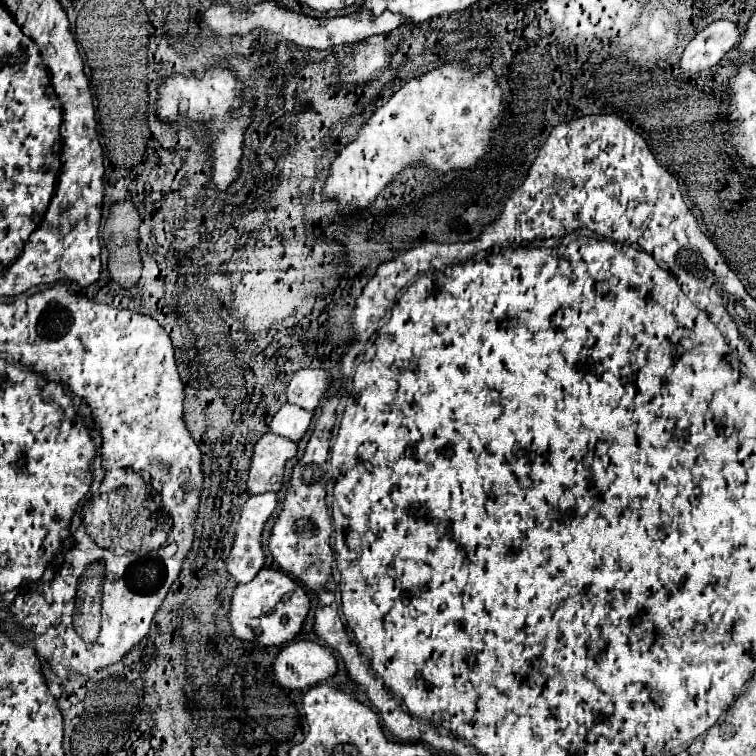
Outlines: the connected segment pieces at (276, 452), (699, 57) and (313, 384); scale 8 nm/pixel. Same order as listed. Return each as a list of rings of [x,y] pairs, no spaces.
[[[267,432],[257,440],[249,470],[249,494],[279,492],[283,488],[285,464],[297,454],[297,442]]]
[[[717,20],[703,28],[685,48],[681,56],[681,70],[701,72],[719,64],[719,60],[733,50],[743,30],[729,20]]]
[[[299,370],[289,382],[287,402],[297,404],[305,410],[317,410],[319,400],[331,388],[333,376],[325,370]]]

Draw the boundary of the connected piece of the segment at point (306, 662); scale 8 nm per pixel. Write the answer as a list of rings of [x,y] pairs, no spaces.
[[[293,640],[273,662],[275,676],[285,688],[309,688],[337,672],[337,658],[319,642]]]

